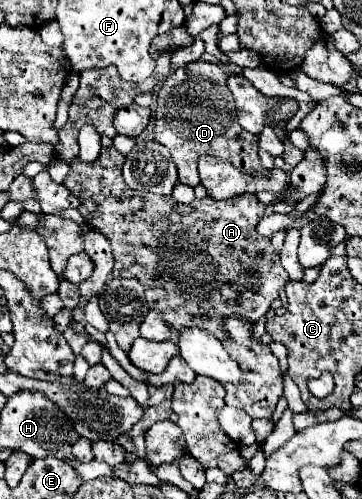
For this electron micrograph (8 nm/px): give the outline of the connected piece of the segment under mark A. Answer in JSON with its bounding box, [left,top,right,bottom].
[64,147,290,341]

